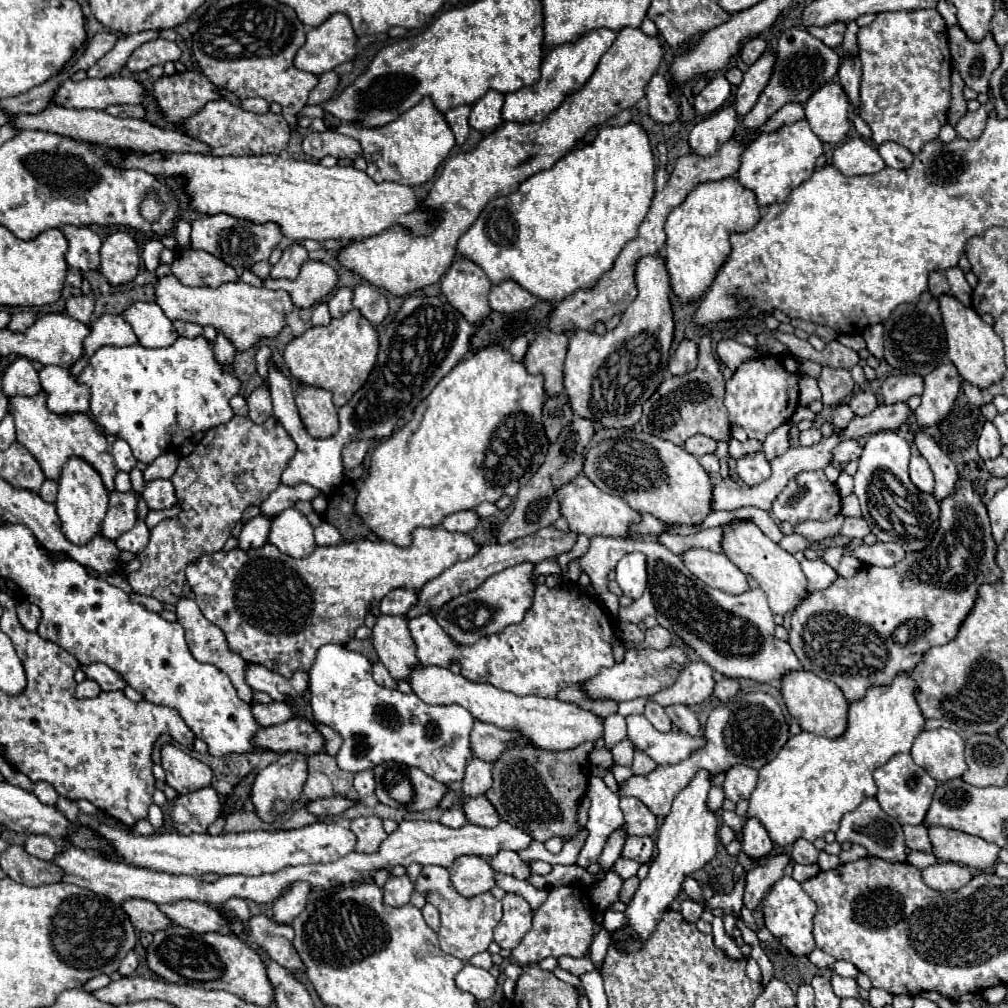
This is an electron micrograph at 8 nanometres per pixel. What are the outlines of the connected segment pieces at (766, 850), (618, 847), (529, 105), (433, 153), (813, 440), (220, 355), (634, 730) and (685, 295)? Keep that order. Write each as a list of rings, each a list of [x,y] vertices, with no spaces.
[[[746,818],[740,842],[742,842],[742,850],[750,858],[760,858],[760,856],[770,854],[770,850],[774,846],[766,828],[756,818]]]
[[[616,828],[612,834],[610,834],[610,838],[608,838],[608,842],[606,842],[606,846],[604,846],[604,850],[602,850],[602,856],[600,856],[600,860],[598,860],[598,864],[602,866],[602,870],[608,870],[618,858],[620,858],[620,854],[622,854],[622,848],[624,848],[624,842],[626,842],[626,830],[624,828]]]
[[[598,28],[592,32],[582,34],[574,42],[566,42],[548,50],[540,66],[540,80],[534,86],[526,86],[518,92],[506,94],[506,102],[502,106],[502,120],[504,122],[518,122],[518,124],[532,124],[542,122],[550,112],[554,112],[570,94],[578,92],[594,74],[600,56],[614,44],[616,32],[608,28]]]
[[[430,96],[386,126],[362,128],[354,124],[342,124],[336,130],[360,142],[364,160],[368,162],[366,174],[374,182],[398,182],[404,186],[424,184],[430,178],[434,178],[438,166],[456,146],[454,132],[450,130],[444,114],[434,106]]]
[[[810,428],[810,430],[804,430],[800,434],[800,444],[802,446],[812,446],[812,444],[818,444],[822,440],[822,432],[818,428]]]
[[[220,332],[218,336],[216,336],[216,360],[220,362],[220,364],[232,364],[232,360],[234,360],[234,354],[236,354],[236,348],[234,348],[234,344],[232,344],[232,340],[224,334],[224,332]]]
[[[642,714],[628,716],[628,738],[638,750],[644,750],[656,764],[676,764],[694,750],[706,746],[704,736],[690,736],[680,730],[658,732]]]
[[[736,178],[700,182],[690,190],[686,200],[676,206],[666,220],[666,268],[674,294],[682,302],[698,300],[714,280],[714,274],[730,254],[730,232],[746,232],[760,220],[756,194],[744,188]]]

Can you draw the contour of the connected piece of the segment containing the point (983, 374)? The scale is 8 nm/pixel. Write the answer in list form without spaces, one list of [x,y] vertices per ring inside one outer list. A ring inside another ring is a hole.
[[[940,294],[938,302],[940,302],[940,312],[946,330],[946,346],[948,346],[946,354],[952,360],[952,364],[958,368],[960,376],[978,388],[988,388],[990,384],[998,382],[1006,372],[1004,346],[1000,336],[992,330],[992,326],[988,326],[976,314],[976,310],[964,306],[958,298],[950,294]]]

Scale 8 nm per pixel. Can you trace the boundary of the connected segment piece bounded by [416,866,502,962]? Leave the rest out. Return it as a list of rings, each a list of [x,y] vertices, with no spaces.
[[[424,866],[418,880],[416,880],[416,890],[426,898],[426,902],[430,902],[432,906],[436,906],[440,910],[440,948],[446,954],[452,954],[456,958],[460,958],[462,962],[470,960],[474,954],[486,952],[492,938],[492,930],[494,926],[500,922],[502,918],[502,902],[496,900],[492,894],[478,894],[474,898],[462,898],[458,896],[458,892],[452,888],[450,882],[450,874],[446,868],[442,866]]]

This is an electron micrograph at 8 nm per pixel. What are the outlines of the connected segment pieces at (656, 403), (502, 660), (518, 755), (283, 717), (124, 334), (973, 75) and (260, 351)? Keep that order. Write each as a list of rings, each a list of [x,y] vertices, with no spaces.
[[[698,338],[698,366],[684,374],[664,380],[658,390],[642,404],[642,430],[674,444],[684,444],[694,434],[704,434],[714,440],[730,440],[730,420],[724,408],[724,374],[722,364],[712,352],[710,338]]]
[[[538,584],[532,608],[520,624],[484,636],[472,646],[456,644],[430,614],[410,618],[408,630],[416,644],[416,658],[420,664],[448,668],[450,660],[456,658],[462,664],[464,678],[472,682],[488,682],[518,696],[536,694],[542,698],[554,698],[566,686],[586,682],[600,674],[602,668],[614,666],[610,648],[614,622],[610,614],[576,584],[560,584],[554,588]]]
[[[584,742],[564,752],[548,752],[526,744],[508,746],[494,762],[494,784],[484,796],[492,802],[502,822],[524,830],[534,840],[546,842],[552,836],[562,836],[568,840],[580,830],[574,818],[574,804],[578,808],[578,802],[588,786],[584,768],[590,768],[588,752],[592,748],[594,742]]]
[[[272,702],[272,704],[252,704],[252,714],[260,726],[274,726],[282,724],[292,718],[290,706],[286,702]]]
[[[102,314],[96,322],[90,324],[90,334],[84,340],[84,352],[86,356],[92,356],[100,346],[130,346],[134,342],[136,336],[122,316]]]
[[[956,24],[948,30],[952,64],[960,72],[964,84],[978,94],[988,92],[988,82],[992,72],[998,68],[1002,54],[988,32],[980,42],[974,42],[966,36],[966,32]]]
[[[262,345],[256,350],[256,371],[264,378],[264,385],[268,386],[268,367],[267,361],[270,358],[271,351],[267,345]]]

